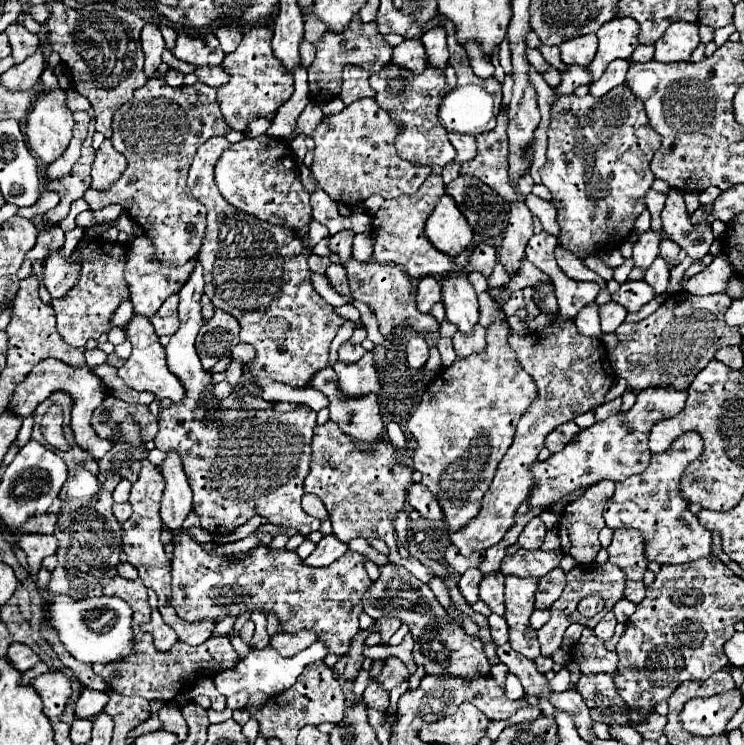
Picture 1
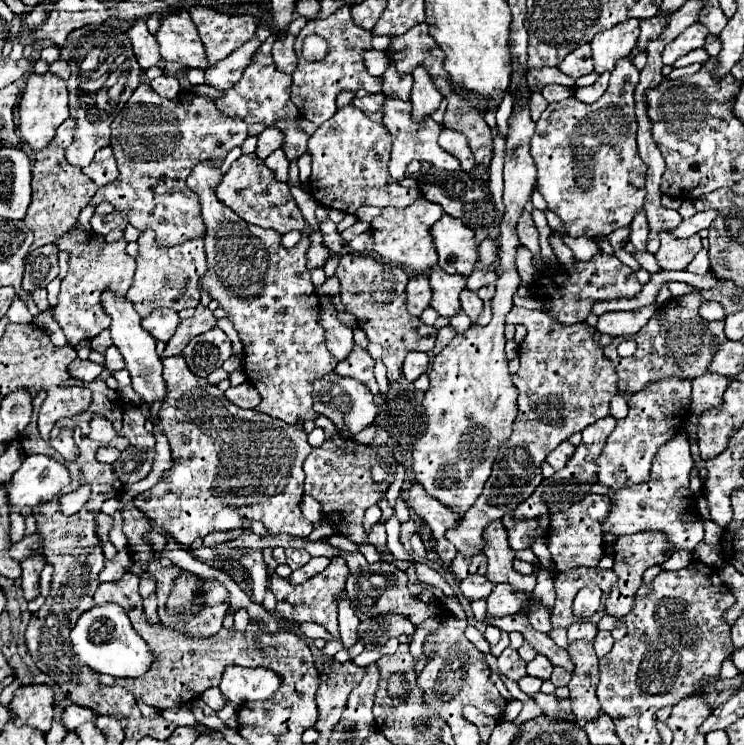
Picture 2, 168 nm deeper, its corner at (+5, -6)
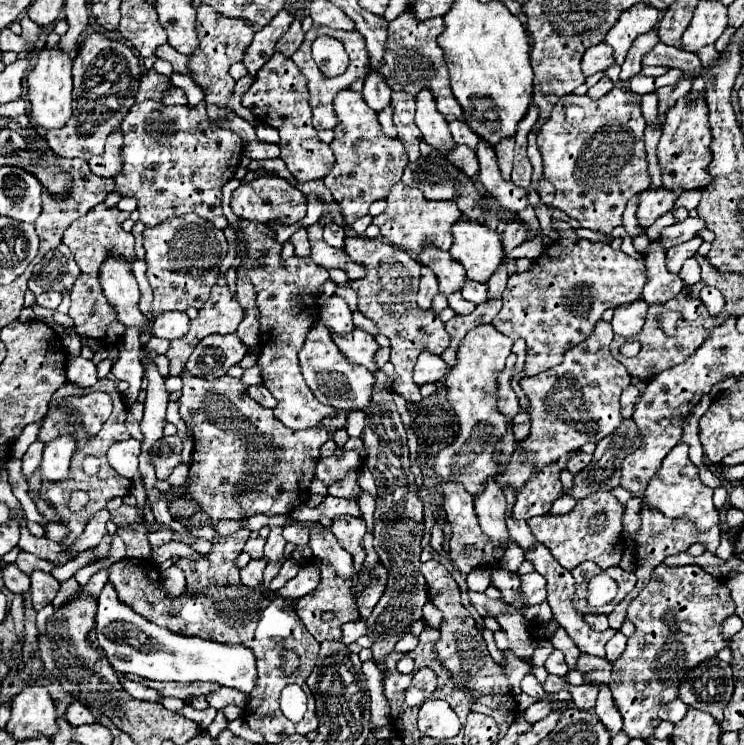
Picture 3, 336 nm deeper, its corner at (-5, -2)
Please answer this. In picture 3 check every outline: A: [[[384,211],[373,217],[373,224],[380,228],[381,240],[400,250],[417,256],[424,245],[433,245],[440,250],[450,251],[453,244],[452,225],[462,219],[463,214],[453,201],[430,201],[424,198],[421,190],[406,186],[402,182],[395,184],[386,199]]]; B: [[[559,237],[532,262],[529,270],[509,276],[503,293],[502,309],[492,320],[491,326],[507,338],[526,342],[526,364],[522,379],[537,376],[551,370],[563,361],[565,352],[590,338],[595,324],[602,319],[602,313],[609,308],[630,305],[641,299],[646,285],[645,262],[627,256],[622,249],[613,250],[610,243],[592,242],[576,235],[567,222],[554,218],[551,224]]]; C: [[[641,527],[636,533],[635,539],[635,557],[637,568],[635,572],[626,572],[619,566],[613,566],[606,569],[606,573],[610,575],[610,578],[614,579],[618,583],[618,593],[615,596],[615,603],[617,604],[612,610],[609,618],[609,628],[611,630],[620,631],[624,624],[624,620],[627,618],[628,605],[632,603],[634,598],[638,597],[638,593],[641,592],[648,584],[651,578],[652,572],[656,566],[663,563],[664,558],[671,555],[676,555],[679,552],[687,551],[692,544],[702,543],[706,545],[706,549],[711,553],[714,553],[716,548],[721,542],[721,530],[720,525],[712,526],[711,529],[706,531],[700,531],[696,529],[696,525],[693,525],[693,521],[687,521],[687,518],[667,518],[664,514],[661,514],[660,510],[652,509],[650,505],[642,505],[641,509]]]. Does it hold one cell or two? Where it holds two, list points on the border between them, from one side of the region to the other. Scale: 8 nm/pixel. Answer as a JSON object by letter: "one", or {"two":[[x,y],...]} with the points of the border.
{"A":"one","B":"one","C":{"two":[[633,573],[636,581],[632,589],[617,605]]}}

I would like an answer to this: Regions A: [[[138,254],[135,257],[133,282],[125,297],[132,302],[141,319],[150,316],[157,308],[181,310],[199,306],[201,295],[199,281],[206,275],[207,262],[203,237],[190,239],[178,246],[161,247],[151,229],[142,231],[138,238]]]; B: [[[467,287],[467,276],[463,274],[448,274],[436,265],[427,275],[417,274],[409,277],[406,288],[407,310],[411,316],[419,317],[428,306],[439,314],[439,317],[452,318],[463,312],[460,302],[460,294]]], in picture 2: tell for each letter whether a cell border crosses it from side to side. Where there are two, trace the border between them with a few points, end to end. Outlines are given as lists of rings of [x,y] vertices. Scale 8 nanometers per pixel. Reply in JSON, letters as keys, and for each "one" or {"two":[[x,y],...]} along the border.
{"A":"one","B":{"two":[[427,275],[431,290],[430,305]]}}

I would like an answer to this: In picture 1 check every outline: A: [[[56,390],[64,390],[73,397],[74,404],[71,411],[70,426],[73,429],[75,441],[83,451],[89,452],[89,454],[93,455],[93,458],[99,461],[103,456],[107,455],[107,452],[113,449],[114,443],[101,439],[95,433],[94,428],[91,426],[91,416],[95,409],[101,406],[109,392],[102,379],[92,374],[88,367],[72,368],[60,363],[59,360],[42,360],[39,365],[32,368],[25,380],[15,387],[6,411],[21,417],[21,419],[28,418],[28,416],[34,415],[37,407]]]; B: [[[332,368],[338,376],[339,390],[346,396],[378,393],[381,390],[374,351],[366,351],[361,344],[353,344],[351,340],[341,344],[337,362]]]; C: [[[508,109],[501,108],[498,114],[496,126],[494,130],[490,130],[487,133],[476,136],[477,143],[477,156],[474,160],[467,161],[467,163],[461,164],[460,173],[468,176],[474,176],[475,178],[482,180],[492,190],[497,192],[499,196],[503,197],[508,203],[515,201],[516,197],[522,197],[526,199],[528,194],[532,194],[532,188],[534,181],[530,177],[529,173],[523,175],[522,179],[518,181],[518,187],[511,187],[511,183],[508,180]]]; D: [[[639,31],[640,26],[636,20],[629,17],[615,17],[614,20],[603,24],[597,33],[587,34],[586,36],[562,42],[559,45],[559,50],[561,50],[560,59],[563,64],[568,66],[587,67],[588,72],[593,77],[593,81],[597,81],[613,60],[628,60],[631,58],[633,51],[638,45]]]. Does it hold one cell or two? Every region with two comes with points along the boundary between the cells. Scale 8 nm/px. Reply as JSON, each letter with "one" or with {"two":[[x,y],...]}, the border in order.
{"A":"one","B":{"two":[[366,351],[361,357],[351,362],[338,359]]},"C":"one","D":{"two":[[596,33],[597,48],[592,60],[585,66]]}}

